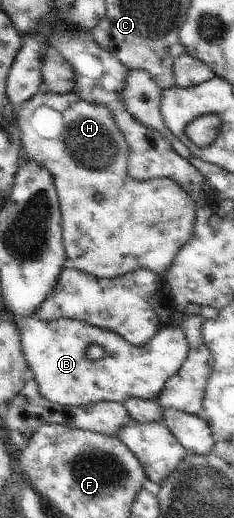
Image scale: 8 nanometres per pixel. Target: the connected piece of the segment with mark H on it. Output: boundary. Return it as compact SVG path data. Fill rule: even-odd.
M70 92L64 95L60 94L36 94L25 106L16 111L16 124L20 128L21 138L21 164L30 164L38 162L44 166L54 178L54 186L59 196L59 206L61 209L63 246L67 257L65 267L74 268L87 274L92 274L97 278L114 279L118 276L124 276L138 268L144 268L156 272L156 274L166 274L170 264L174 262L174 256L178 254L180 248L194 235L194 226L196 218L196 202L194 198L184 192L184 188L176 185L176 182L170 178L158 178L146 181L136 181L128 176L128 146L124 142L124 136L118 130L112 112L106 106L96 104L96 102L86 102L76 96L76 92Z

